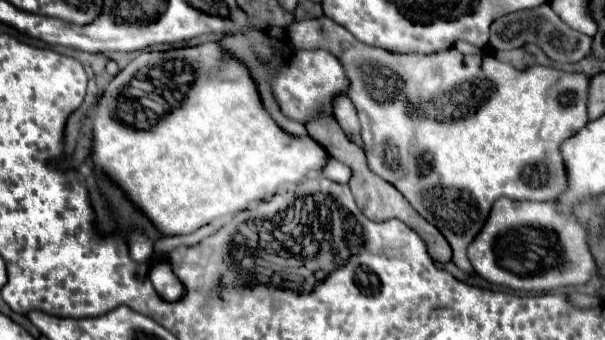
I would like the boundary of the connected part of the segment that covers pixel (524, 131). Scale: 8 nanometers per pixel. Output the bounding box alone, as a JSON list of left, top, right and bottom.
[288,16,588,272]

